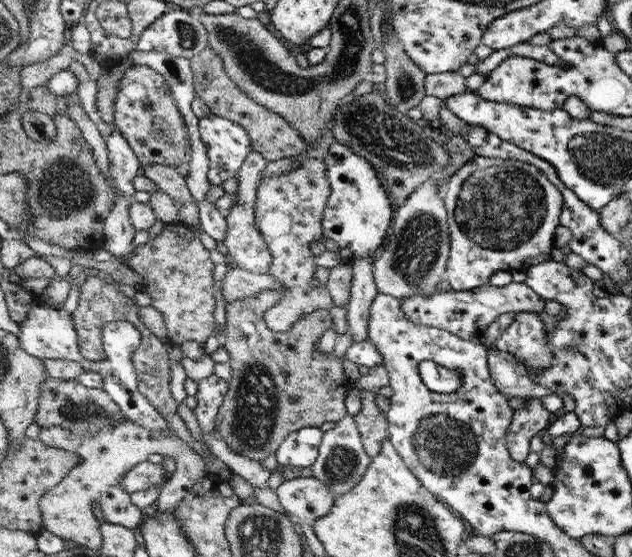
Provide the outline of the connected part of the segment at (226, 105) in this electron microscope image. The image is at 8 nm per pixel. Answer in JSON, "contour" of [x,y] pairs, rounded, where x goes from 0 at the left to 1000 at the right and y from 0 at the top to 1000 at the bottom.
{"contour":[[[324,86],[312,101],[301,104],[301,117],[309,142],[309,172],[326,185],[332,203],[359,212],[388,230],[400,271],[413,275],[426,289],[470,282],[484,273],[486,259],[470,233],[443,205],[427,199],[413,185],[394,176],[364,144],[350,102],[337,88]]]}

